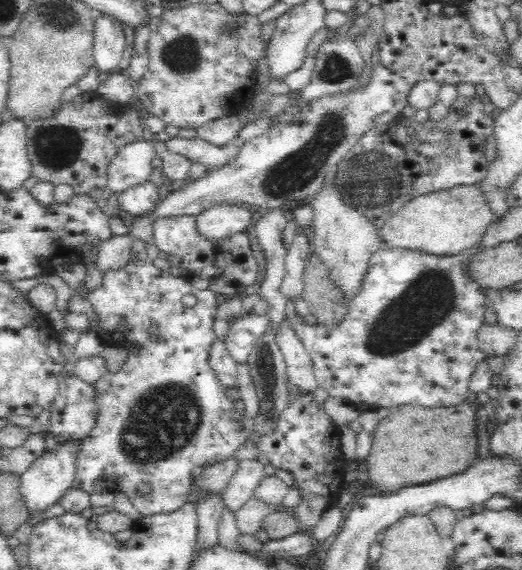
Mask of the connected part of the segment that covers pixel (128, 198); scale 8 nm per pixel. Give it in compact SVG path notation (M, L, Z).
M149 179L117 193L119 209L131 215L142 214L150 210L159 201L158 189Z

